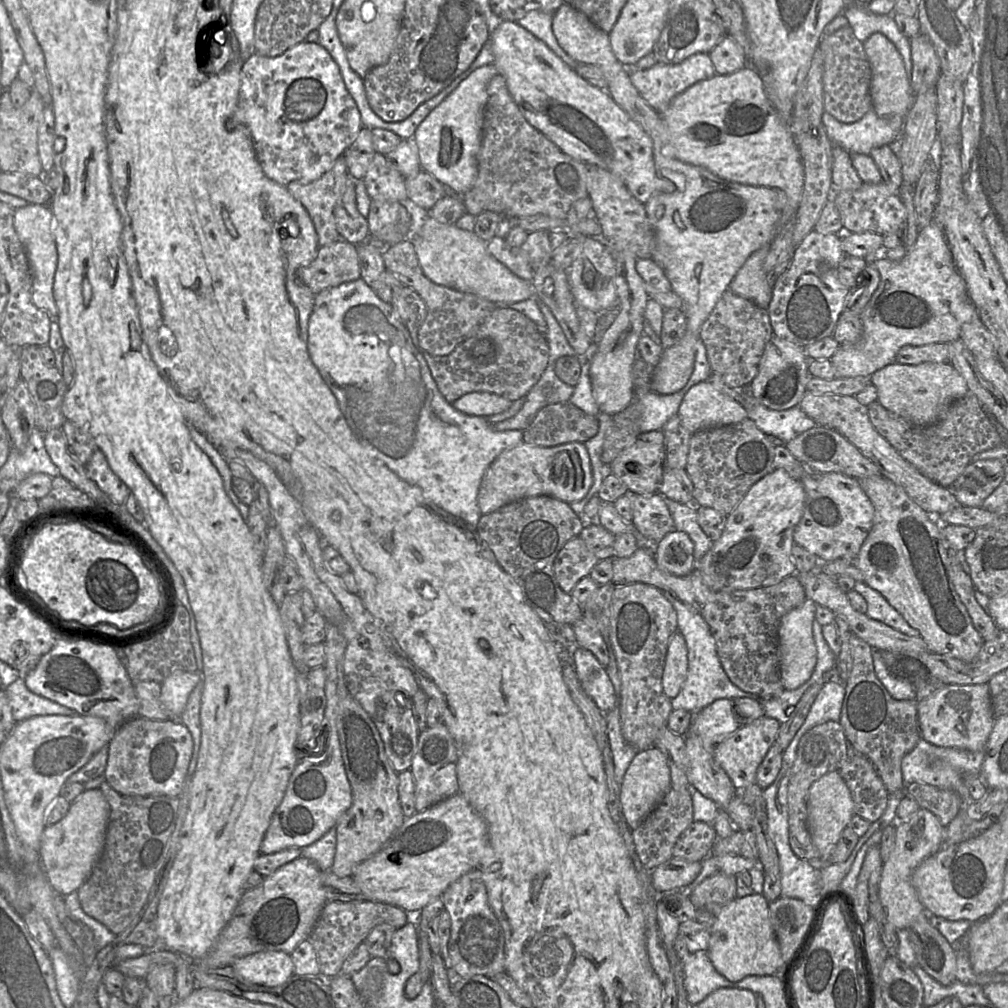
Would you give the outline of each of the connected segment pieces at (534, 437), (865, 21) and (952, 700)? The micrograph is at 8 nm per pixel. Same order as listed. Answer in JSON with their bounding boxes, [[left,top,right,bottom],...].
[[493,294,599,447],[841,3,912,83],[917,683,996,756]]

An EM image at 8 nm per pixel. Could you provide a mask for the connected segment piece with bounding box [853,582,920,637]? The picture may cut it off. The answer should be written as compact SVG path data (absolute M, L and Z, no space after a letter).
M856 582L853 589L860 593L866 600L866 614L868 617L880 621L908 636L920 636L919 631L911 627L880 592L865 582Z

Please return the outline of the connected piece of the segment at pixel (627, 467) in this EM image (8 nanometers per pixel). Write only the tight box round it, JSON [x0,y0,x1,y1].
[609,430,665,495]

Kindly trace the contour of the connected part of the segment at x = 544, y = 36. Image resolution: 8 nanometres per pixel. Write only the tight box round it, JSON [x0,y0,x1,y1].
[517,10,578,69]

